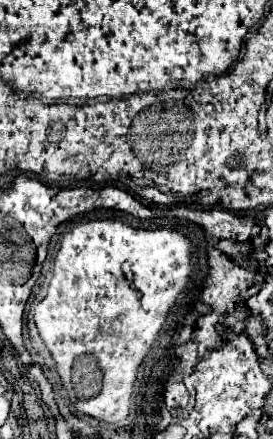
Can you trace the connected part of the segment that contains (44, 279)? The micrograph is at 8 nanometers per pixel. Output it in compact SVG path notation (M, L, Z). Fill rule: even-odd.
M114 219L76 225L64 239L62 237L55 236L50 242L49 257L42 264L41 275L32 289L32 303L27 303L26 312L34 312L38 333L52 353L51 370L46 376L53 387L61 416L68 421L67 405L72 404L88 417L116 423L128 415L136 371L158 339L170 307L188 283L190 241L170 229L142 231Z

